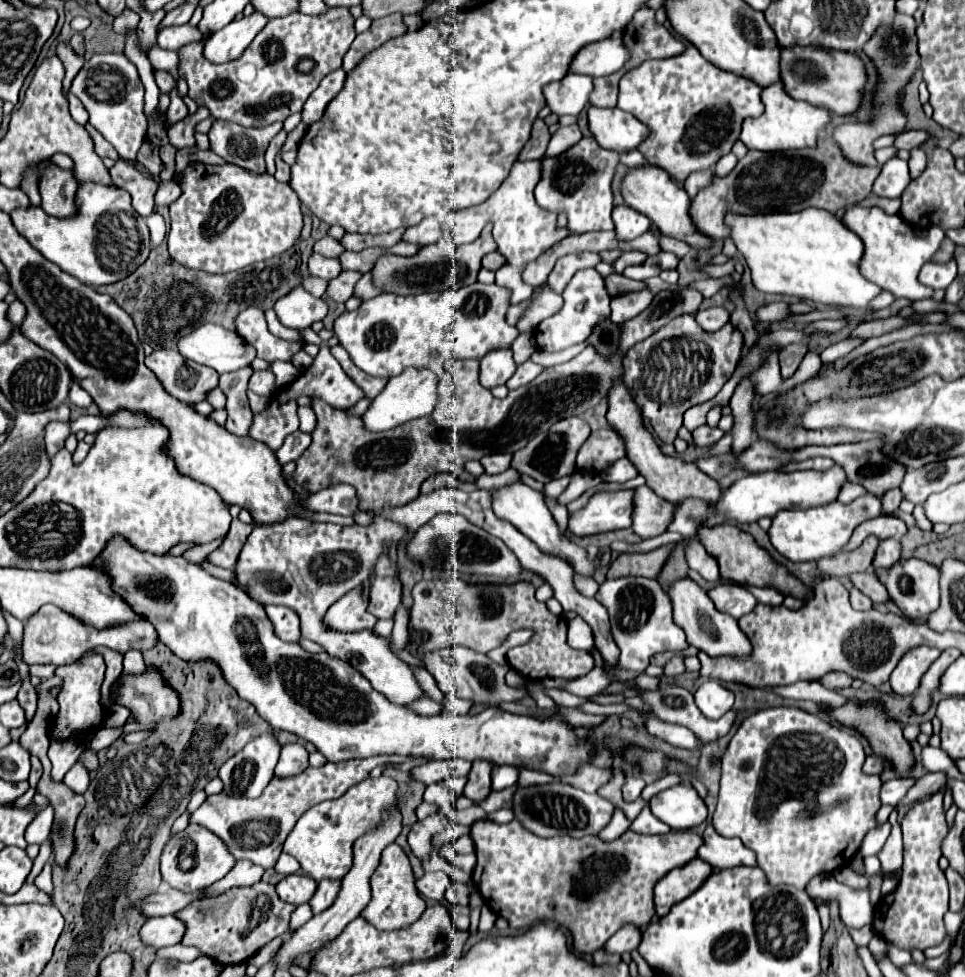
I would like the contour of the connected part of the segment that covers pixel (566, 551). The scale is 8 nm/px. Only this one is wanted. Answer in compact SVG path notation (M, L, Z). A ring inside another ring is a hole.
M513 484L513 486L501 488L501 490L493 490L493 512L501 520L507 520L515 528L519 528L527 538L531 538L541 548L541 552L557 556L561 560L567 560L577 574L581 574L581 576L593 576L597 572L595 560L589 558L589 554L587 554L585 548L577 546L573 540L569 540L565 536L565 532L559 530L559 526L553 520L549 508L545 506L543 496L539 492L535 492L533 488L529 488L527 484Z

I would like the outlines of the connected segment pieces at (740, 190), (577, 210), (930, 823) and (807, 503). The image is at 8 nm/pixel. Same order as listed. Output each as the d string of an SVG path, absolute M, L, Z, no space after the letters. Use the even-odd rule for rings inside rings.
M829 138L821 140L813 150L799 152L761 152L749 150L745 158L741 158L735 170L725 176L713 180L709 188L703 188L691 202L691 216L699 232L705 232L713 240L725 240L731 236L731 228L725 222L727 214L737 216L755 216L755 214L775 214L775 212L799 212L803 208L823 208L835 214L839 208L849 204L857 204L865 200L873 182L879 176L877 168L865 168L851 164L837 144Z
M581 138L575 146L565 150L561 156L545 156L541 160L541 180L535 188L535 200L541 208L565 214L567 228L573 234L613 230L611 220L611 182L615 168L619 164L619 154L601 148L593 138Z
M937 792L925 802L917 802L909 808L901 820L903 828L903 874L897 888L879 900L875 906L873 930L877 936L897 944L899 948L919 948L939 946L945 936L943 916L949 910L949 886L943 870L939 868L941 840L945 838L949 826L945 820L943 794Z
M833 466L825 472L817 470L801 470L801 472L781 472L767 470L749 474L737 482L733 482L727 490L723 490L717 502L707 502L701 498L687 498L675 508L675 516L667 526L667 532L677 532L683 538L693 538L701 526L717 526L725 522L757 522L767 516L773 518L779 510L793 508L813 508L821 504L829 504L837 500L839 488L845 482L845 472L841 466Z

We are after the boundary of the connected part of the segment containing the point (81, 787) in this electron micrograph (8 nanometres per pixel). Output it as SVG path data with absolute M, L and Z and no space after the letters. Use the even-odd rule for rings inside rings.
M75 764L75 766L65 774L63 784L69 786L69 788L73 788L73 792L83 794L83 792L87 790L87 786L89 786L89 772L87 772L81 764Z

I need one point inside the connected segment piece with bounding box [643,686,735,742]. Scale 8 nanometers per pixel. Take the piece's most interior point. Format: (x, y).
(674, 704)

